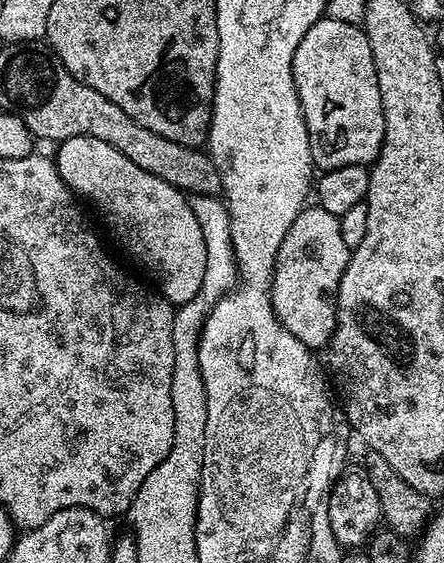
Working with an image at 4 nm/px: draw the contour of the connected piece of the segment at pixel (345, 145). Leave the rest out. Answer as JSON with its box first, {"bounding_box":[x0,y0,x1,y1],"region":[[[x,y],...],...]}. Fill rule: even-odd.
{"bounding_box":[291,18,385,172],"region":[[[321,18],[301,38],[291,63],[295,92],[299,95],[303,121],[309,134],[311,163],[328,172],[341,166],[370,165],[379,156],[385,138],[385,114],[381,90],[377,86],[377,70],[369,50],[367,34],[358,23],[334,18]]]}

